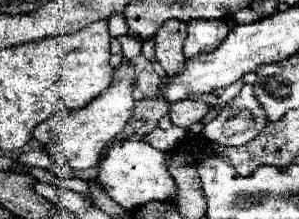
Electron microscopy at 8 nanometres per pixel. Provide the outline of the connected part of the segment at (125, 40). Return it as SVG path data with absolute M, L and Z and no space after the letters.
M122 35L122 37L118 37L118 41L120 41L122 49L124 49L124 57L126 59L132 59L132 57L136 57L142 51L142 41L132 39L130 35Z

